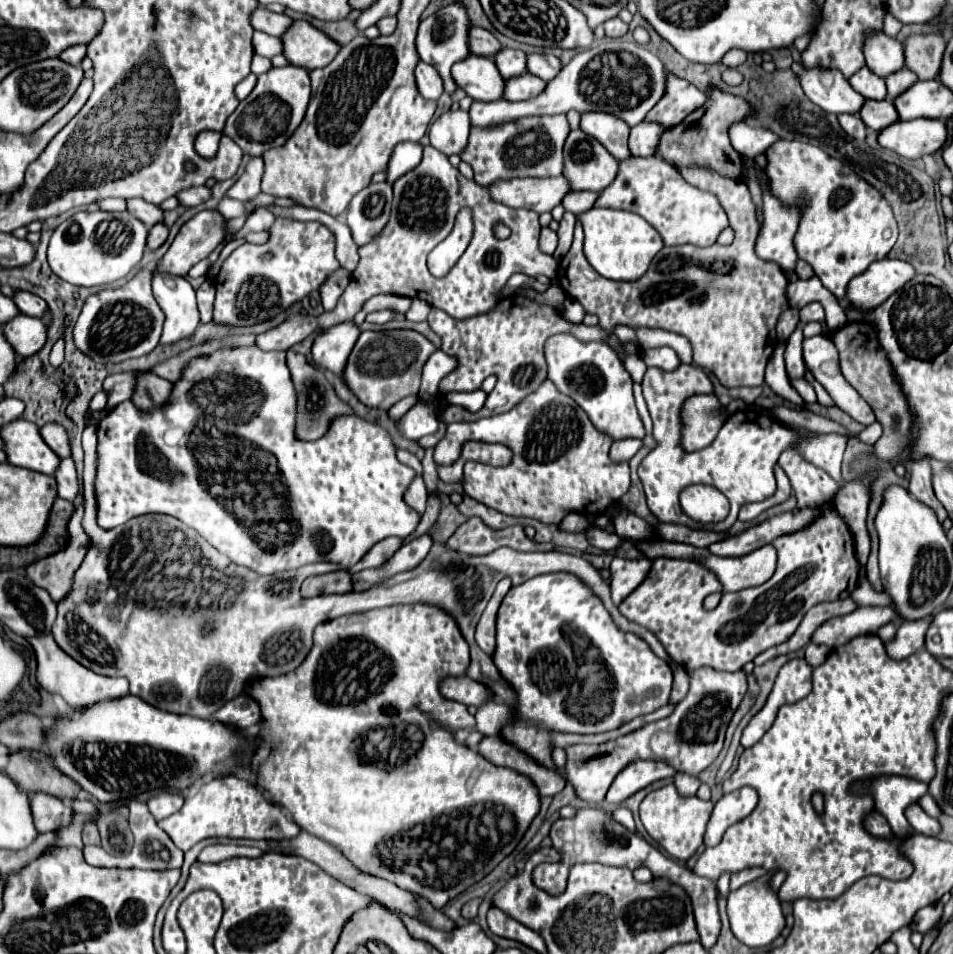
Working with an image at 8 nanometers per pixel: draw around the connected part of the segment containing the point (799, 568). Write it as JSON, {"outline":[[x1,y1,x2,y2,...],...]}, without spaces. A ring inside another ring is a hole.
{"outline":[[829,509,823,511,823,515,811,527,775,539,773,547,777,549,775,575,765,585,743,589,737,593,723,593,717,575,707,571,707,567,701,567,701,563,695,563,693,559,667,559,667,557,653,559,653,567,649,575,645,577,641,587,637,587,631,595,623,599,619,611,627,619,653,631,667,649,669,657,675,663,683,665,685,669,693,671,699,667,711,667,715,671,739,671,745,663,753,661,765,649,787,641,799,627,803,615,813,605,823,601,837,601,839,597,849,595,857,583,859,561,855,557,853,535,835,511],[711,593,721,593,721,603,713,611,705,611,703,599]]}

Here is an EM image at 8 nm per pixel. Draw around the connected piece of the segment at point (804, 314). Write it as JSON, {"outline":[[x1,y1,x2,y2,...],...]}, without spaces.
{"outline":[[813,301,813,303,805,305,803,309,799,309,799,321,801,321,801,323,811,323,811,321,821,323,821,335,823,335,823,337,829,337,829,335,827,335,829,327,825,325,825,313,823,313,821,303]]}

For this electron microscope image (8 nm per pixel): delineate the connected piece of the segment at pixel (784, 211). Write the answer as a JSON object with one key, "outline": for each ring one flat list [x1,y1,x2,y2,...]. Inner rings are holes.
{"outline":[[759,171,759,181,763,187,763,229,759,233,755,253,765,259,781,265,787,271,795,269,797,253,793,247,793,235,799,225,799,211,783,207,767,189,767,183,763,183,763,171]]}

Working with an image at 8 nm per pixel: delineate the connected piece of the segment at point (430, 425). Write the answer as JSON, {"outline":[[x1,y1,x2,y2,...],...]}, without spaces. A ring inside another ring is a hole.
{"outline":[[419,401,407,415,401,417,399,431,407,437,417,441,423,435,433,435,437,433,439,423,435,417,435,407,427,401]]}

